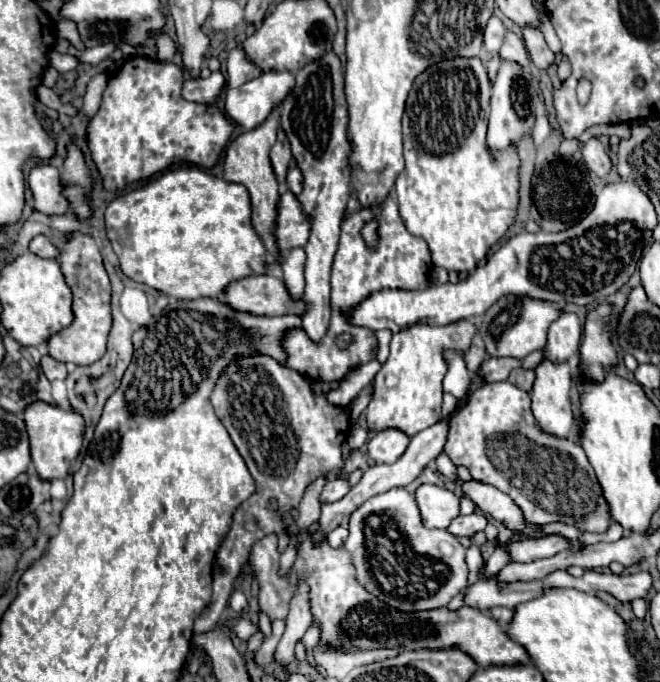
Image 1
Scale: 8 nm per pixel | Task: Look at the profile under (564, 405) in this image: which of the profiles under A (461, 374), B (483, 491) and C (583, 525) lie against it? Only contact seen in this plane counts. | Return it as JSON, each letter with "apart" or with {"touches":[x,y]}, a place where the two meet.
{"A":"apart","B":"apart","C":{"touches":[538,424]}}

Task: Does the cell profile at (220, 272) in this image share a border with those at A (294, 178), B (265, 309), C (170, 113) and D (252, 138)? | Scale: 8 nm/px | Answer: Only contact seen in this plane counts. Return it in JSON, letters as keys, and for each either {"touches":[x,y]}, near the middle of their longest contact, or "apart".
{"A":"apart","B":{"touches":[240,278]},"C":{"touches":[156,175]},"D":{"touches":[250,211]}}

